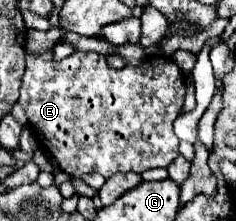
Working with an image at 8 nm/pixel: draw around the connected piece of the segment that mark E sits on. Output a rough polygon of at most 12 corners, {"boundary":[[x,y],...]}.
{"boundary":[[29,52],[19,104],[71,178],[167,168],[171,58]]}

